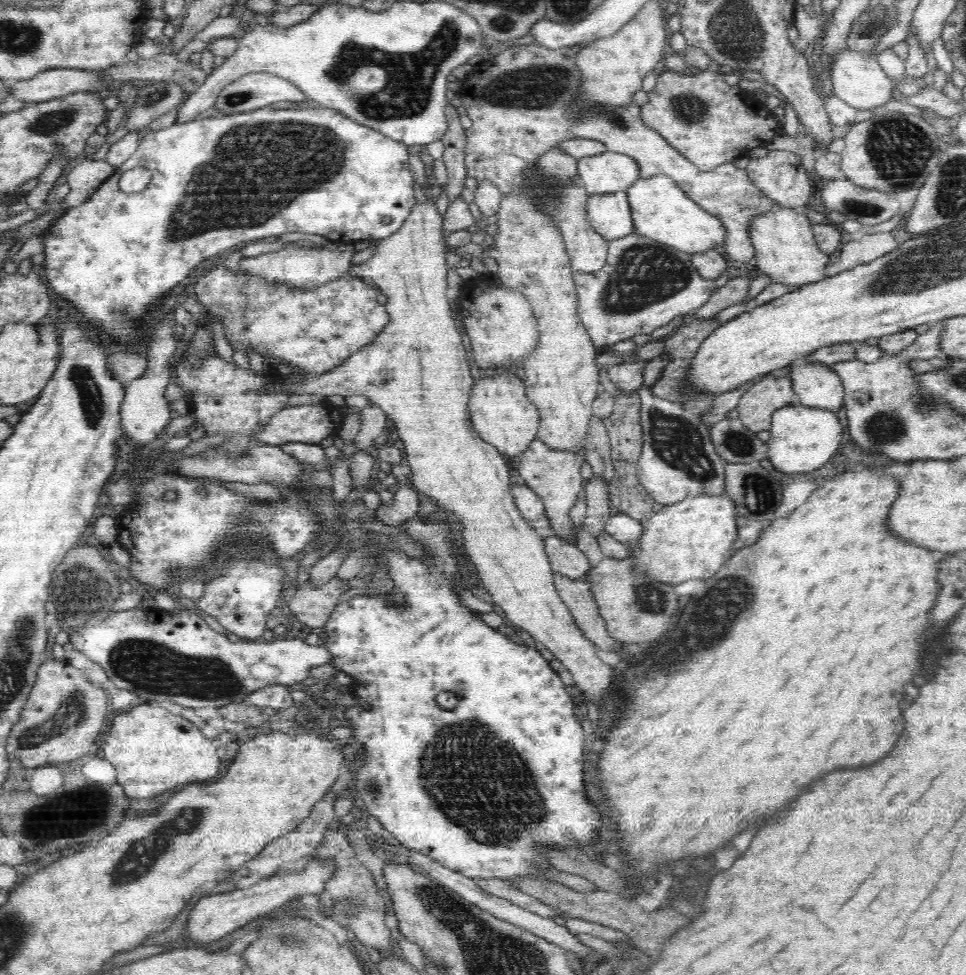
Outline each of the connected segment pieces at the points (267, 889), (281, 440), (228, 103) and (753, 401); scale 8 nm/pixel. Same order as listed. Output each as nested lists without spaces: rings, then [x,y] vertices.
[[[310,857],[306,866],[298,872],[279,873],[243,889],[198,898],[190,912],[190,920],[187,920],[188,938],[198,942],[214,942],[234,932],[240,926],[248,924],[251,920],[256,920],[274,909],[279,909],[280,906],[287,905],[287,902],[300,900],[306,894],[320,895],[324,892],[326,882],[334,874],[336,866],[332,859],[320,860]]]
[[[328,400],[318,404],[302,404],[286,407],[276,413],[276,416],[272,416],[266,426],[260,428],[260,432],[256,434],[256,439],[260,440],[263,444],[272,446],[293,443],[295,445],[311,447],[319,444],[327,436],[335,436],[340,430],[342,421],[343,413],[341,408],[333,405]]]
[[[252,71],[227,84],[218,95],[214,116],[234,115],[292,100],[308,104],[307,95],[288,79],[264,71]]]
[[[766,375],[766,378],[753,382],[753,386],[741,396],[737,406],[738,418],[742,424],[754,433],[769,430],[773,411],[780,407],[795,403],[792,381],[788,377],[776,378]]]

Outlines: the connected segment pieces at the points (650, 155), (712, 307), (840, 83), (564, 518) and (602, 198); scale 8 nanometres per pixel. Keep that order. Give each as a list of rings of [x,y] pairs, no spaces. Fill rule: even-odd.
[[[536,43],[516,45],[498,53],[496,58],[490,57],[490,60],[486,61],[488,66],[480,72],[482,80],[478,78],[476,84],[466,80],[468,94],[466,94],[466,100],[463,100],[462,106],[468,112],[467,116],[472,119],[472,127],[465,131],[467,137],[465,161],[468,176],[473,177],[480,184],[492,182],[501,193],[510,194],[516,188],[516,178],[525,169],[535,164],[536,160],[540,159],[540,156],[550,150],[554,144],[560,144],[564,140],[572,138],[591,139],[606,145],[609,152],[626,154],[638,162],[640,179],[668,177],[700,208],[707,210],[723,222],[727,229],[727,242],[723,246],[726,251],[724,258],[728,259],[727,263],[733,264],[733,266],[740,266],[740,263],[752,266],[755,259],[755,248],[752,247],[750,237],[752,220],[778,210],[778,202],[768,197],[765,192],[760,191],[760,188],[752,183],[745,170],[740,170],[733,162],[715,166],[712,171],[698,170],[697,166],[680,154],[680,151],[676,151],[676,148],[672,147],[672,144],[668,143],[668,140],[664,139],[660,132],[645,124],[641,115],[641,106],[634,102],[626,109],[615,109],[614,111],[604,111],[604,108],[586,109],[586,107],[580,107],[577,102],[580,72],[576,65],[576,57],[577,48],[573,47],[550,50],[548,47]],[[569,103],[571,110],[587,110],[589,116],[586,119],[584,119],[586,115],[573,119],[573,116],[569,114]]]
[[[748,274],[731,278],[724,286],[716,290],[704,306],[696,308],[691,314],[700,319],[712,318],[720,310],[742,302],[750,292],[750,279]]]
[[[848,48],[837,52],[835,56],[831,70],[832,90],[838,98],[859,110],[862,115],[869,115],[869,110],[884,106],[901,90],[900,87],[894,87],[876,56],[867,56],[864,52]]]
[[[534,438],[529,443],[528,450],[522,452],[518,465],[518,474],[522,483],[530,487],[544,503],[546,516],[550,519],[553,534],[566,542],[574,542],[572,538],[573,523],[570,510],[576,504],[580,494],[584,492],[584,484],[580,475],[580,467],[584,464],[584,449],[554,449],[547,446],[540,438]]]
[[[626,192],[590,195],[585,208],[590,226],[609,242],[634,232],[631,205]]]

